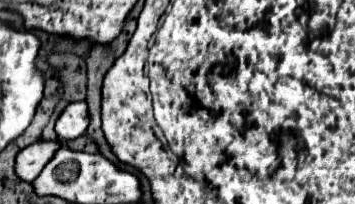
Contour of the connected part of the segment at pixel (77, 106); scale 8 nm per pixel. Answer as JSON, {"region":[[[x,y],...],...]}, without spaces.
{"region":[[[73,102],[57,118],[55,132],[59,140],[75,140],[81,134],[85,134],[87,126],[89,126],[89,114],[85,102]]]}

